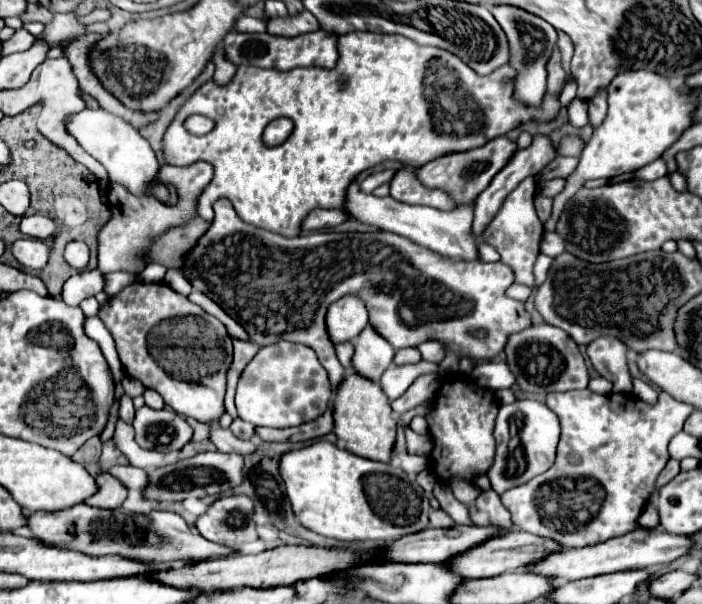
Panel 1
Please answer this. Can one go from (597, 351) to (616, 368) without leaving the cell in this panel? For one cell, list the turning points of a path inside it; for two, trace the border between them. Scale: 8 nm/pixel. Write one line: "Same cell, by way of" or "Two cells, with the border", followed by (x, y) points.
Same cell, by way of (610, 355)

